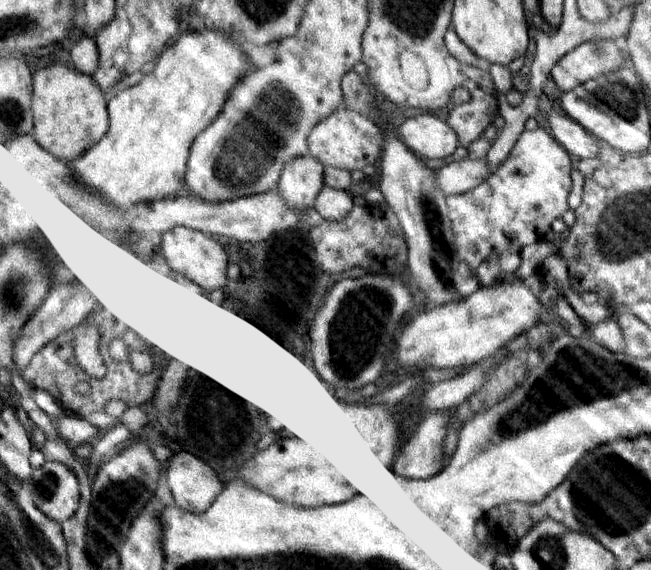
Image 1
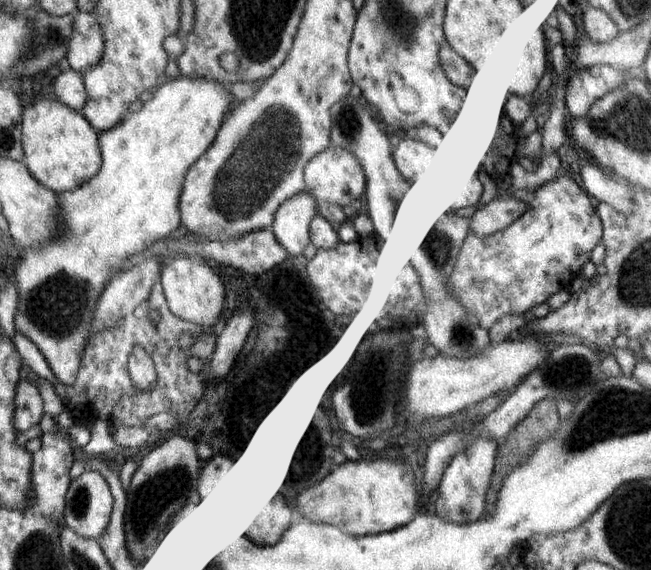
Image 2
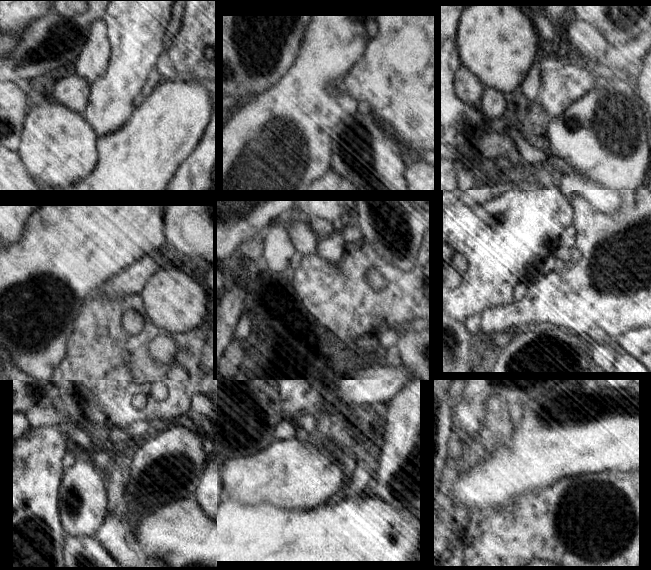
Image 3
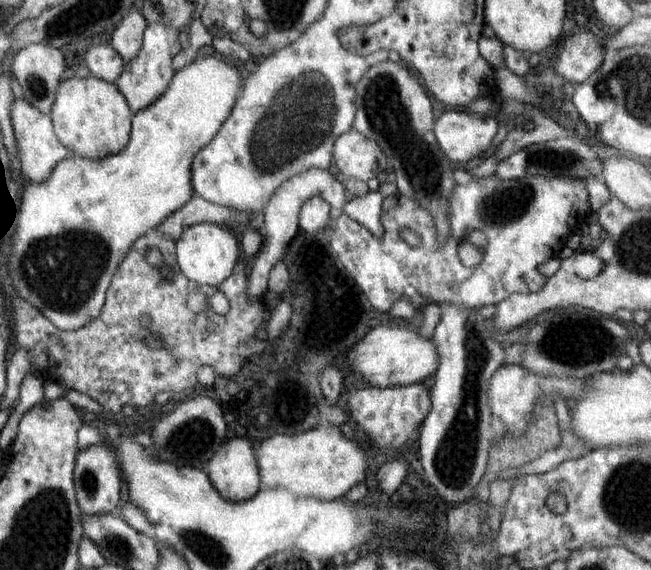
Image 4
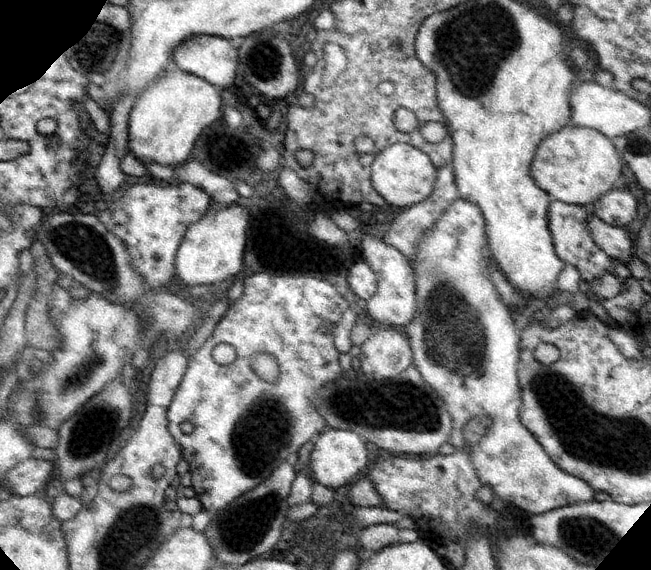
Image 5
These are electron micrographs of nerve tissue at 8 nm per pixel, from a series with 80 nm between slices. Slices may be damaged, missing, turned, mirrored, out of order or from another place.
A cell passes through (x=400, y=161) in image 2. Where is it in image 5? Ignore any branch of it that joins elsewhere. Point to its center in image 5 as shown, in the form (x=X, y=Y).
(x=336, y=458)

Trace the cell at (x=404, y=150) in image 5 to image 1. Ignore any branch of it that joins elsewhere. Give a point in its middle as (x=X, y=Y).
(x=193, y=255)

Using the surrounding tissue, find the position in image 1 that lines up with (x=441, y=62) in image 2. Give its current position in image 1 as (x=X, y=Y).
(x=449, y=44)

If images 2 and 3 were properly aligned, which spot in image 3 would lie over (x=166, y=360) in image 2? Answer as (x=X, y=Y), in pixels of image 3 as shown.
(x=147, y=368)

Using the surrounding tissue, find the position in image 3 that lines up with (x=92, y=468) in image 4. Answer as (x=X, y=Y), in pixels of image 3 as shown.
(x=74, y=497)

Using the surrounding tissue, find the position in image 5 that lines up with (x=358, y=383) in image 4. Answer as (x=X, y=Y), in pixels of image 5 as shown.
(x=204, y=219)

